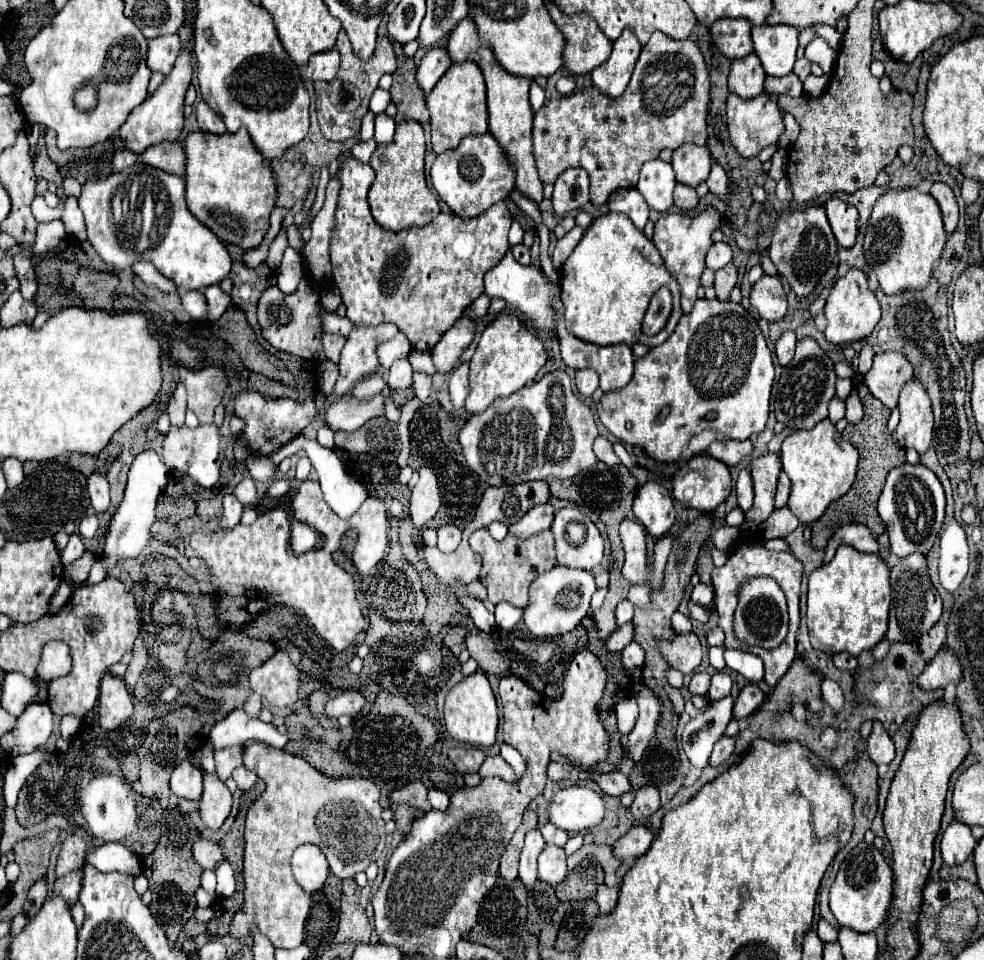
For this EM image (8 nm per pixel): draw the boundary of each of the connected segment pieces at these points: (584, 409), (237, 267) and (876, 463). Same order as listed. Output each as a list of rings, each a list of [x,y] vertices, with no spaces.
[[[557,369],[511,393],[509,397],[495,399],[483,413],[473,415],[459,431],[459,443],[463,447],[467,465],[479,475],[479,479],[483,479],[487,485],[499,487],[533,479],[571,479],[575,473],[597,463],[593,453],[593,441],[597,435],[599,433],[591,409],[573,393],[569,375]]]
[[[227,245],[227,251],[233,259],[233,269],[229,273],[231,281],[233,281],[233,291],[231,291],[231,299],[235,305],[239,305],[245,315],[247,315],[247,321],[249,325],[253,327],[259,343],[263,347],[269,347],[269,351],[275,351],[275,347],[271,347],[265,339],[263,339],[263,333],[261,333],[261,327],[257,323],[257,301],[259,297],[263,295],[263,291],[271,285],[275,285],[275,273],[265,265],[261,263],[257,269],[251,269],[243,263],[243,255],[245,251],[237,245]]]
[[[865,383],[859,385],[859,397],[863,401],[865,407],[865,415],[859,423],[855,425],[847,425],[843,431],[843,439],[847,439],[851,445],[857,447],[859,451],[859,471],[857,471],[857,483],[851,487],[851,491],[847,491],[841,499],[837,499],[825,513],[821,519],[817,519],[811,525],[811,545],[815,549],[825,549],[829,537],[835,533],[837,527],[845,525],[845,523],[861,523],[867,525],[869,531],[873,533],[873,537],[879,537],[885,533],[885,523],[881,521],[879,513],[877,513],[877,499],[881,495],[885,477],[889,475],[891,469],[903,465],[905,459],[905,449],[901,449],[893,437],[887,433],[887,417],[889,417],[889,409],[885,405],[881,405],[867,389]]]

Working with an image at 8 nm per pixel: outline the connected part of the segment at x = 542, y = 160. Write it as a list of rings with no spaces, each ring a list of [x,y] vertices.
[[[655,31],[643,47],[625,93],[617,99],[601,95],[595,87],[543,105],[533,119],[533,155],[542,183],[554,183],[567,167],[583,167],[591,179],[591,203],[603,205],[611,191],[635,187],[643,163],[657,159],[661,149],[677,149],[683,143],[707,145],[707,113],[711,105],[711,81],[705,59],[695,41],[671,39]]]

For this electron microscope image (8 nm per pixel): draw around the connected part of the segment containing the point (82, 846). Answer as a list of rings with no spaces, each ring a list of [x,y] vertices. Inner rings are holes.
[[[71,835],[63,841],[59,859],[57,859],[57,867],[55,867],[55,875],[57,879],[71,873],[71,871],[79,871],[85,865],[85,853],[87,853],[87,843],[83,839],[79,839],[77,835]]]

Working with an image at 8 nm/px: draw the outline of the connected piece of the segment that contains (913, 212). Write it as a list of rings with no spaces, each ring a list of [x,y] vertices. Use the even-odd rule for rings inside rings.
[[[891,189],[885,193],[873,207],[863,243],[865,259],[877,275],[881,291],[895,295],[899,291],[921,291],[927,287],[945,247],[945,237],[939,205],[929,193],[921,193],[919,189]]]

